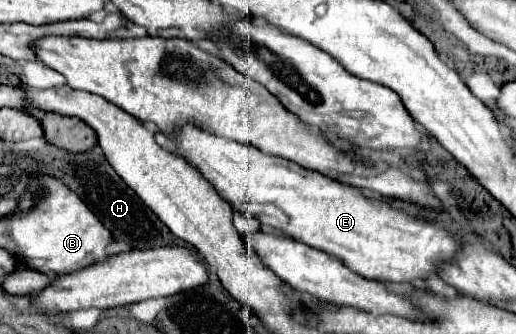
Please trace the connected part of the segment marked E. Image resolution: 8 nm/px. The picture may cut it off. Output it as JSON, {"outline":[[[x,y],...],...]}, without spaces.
{"outline":[[[190,123],[176,127],[174,135],[168,135],[168,139],[176,147],[172,149],[172,153],[184,157],[216,189],[216,193],[224,201],[228,201],[232,209],[238,209],[246,219],[258,221],[262,227],[278,229],[296,241],[302,241],[318,251],[324,251],[340,259],[348,269],[352,269],[362,277],[396,283],[422,281],[426,279],[428,273],[436,273],[438,263],[448,261],[460,249],[460,243],[452,241],[452,235],[448,237],[448,231],[436,227],[434,223],[416,217],[412,213],[406,213],[404,209],[390,207],[386,201],[368,197],[366,193],[350,185],[338,183],[322,173],[304,169],[298,163],[288,161],[284,157],[264,153],[252,145],[242,145],[232,139],[210,135],[208,131],[198,129]]]}

